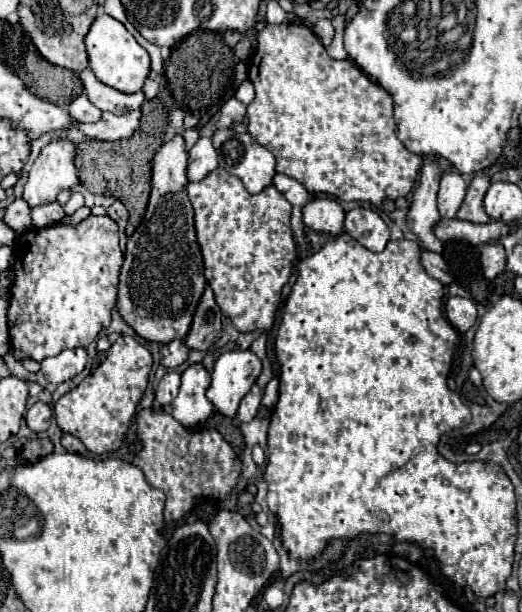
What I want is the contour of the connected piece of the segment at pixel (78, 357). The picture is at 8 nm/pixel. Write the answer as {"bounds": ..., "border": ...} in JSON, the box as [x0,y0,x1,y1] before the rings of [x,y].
{"bounds":[40,348,88,384],"border":[[[84,348],[62,350],[56,356],[44,358],[40,362],[40,370],[48,382],[60,384],[60,382],[72,380],[76,374],[80,374],[86,366],[86,360],[88,360],[88,354]]]}

